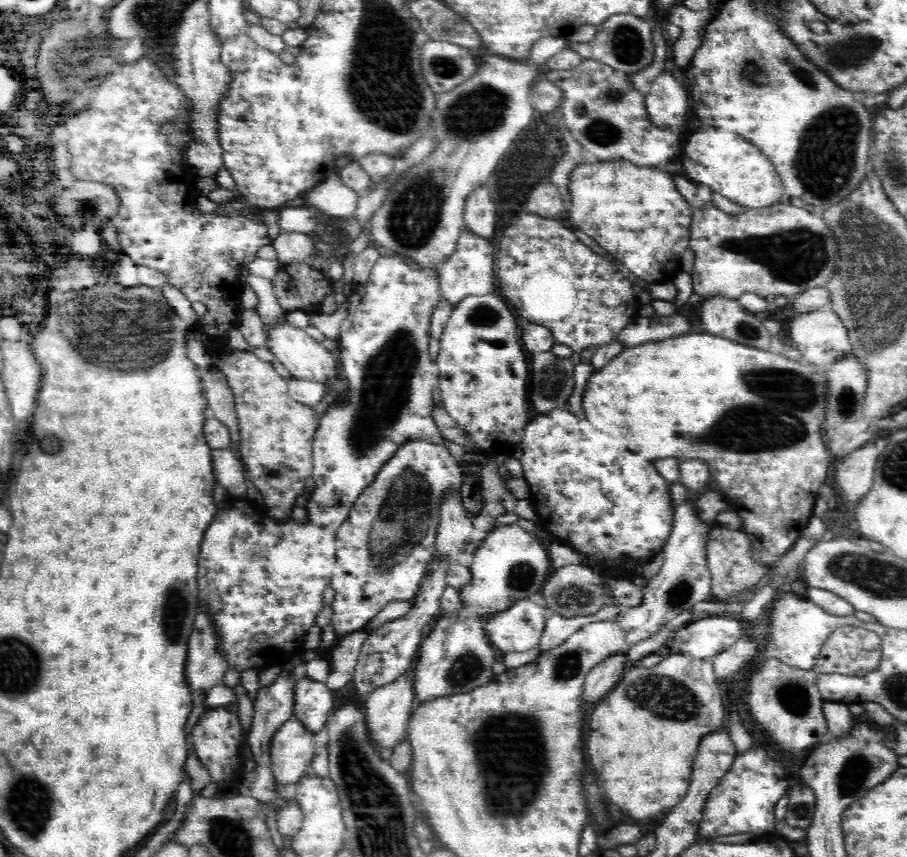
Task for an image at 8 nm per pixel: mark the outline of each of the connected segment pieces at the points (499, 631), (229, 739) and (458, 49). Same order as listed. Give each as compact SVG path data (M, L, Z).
M530 598L518 600L511 608L484 620L484 631L502 652L524 652L541 641L547 612L548 608L532 603Z
M210 708L202 718L192 728L192 746L191 750L196 754L198 760L204 764L204 767L210 771L210 783L219 784L219 790L224 790L222 783L226 780L240 778L244 773L242 760L240 760L240 746L247 742L246 734L243 734L243 728L240 720L234 712L228 712L226 708Z
M430 39L421 50L423 79L435 93L450 92L474 76L477 70L473 50L458 44Z

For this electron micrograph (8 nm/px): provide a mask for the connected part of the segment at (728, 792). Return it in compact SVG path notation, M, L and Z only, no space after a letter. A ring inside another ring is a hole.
M750 748L742 754L738 752L730 770L707 796L697 832L698 840L742 832L767 834L774 831L777 821L774 809L778 799L786 795L790 788L788 780L790 778L786 777L784 769L770 759L764 750Z

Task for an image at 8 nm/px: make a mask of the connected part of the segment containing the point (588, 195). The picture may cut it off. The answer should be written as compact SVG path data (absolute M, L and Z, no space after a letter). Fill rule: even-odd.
M626 159L582 163L570 175L571 202L564 215L570 218L575 228L591 236L611 258L619 260L637 277L654 284L673 282L676 274L682 272L680 256L688 248L688 240L691 240L692 223L691 206L676 189L674 177L668 171L656 169L654 165L636 165Z

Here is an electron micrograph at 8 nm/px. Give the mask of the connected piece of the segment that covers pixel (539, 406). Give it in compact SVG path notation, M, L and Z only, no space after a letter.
M533 353L529 357L529 367L532 374L529 376L529 391L532 408L539 414L545 414L556 407L563 408L566 400L574 390L574 369L575 366L569 357L558 357L552 353Z

